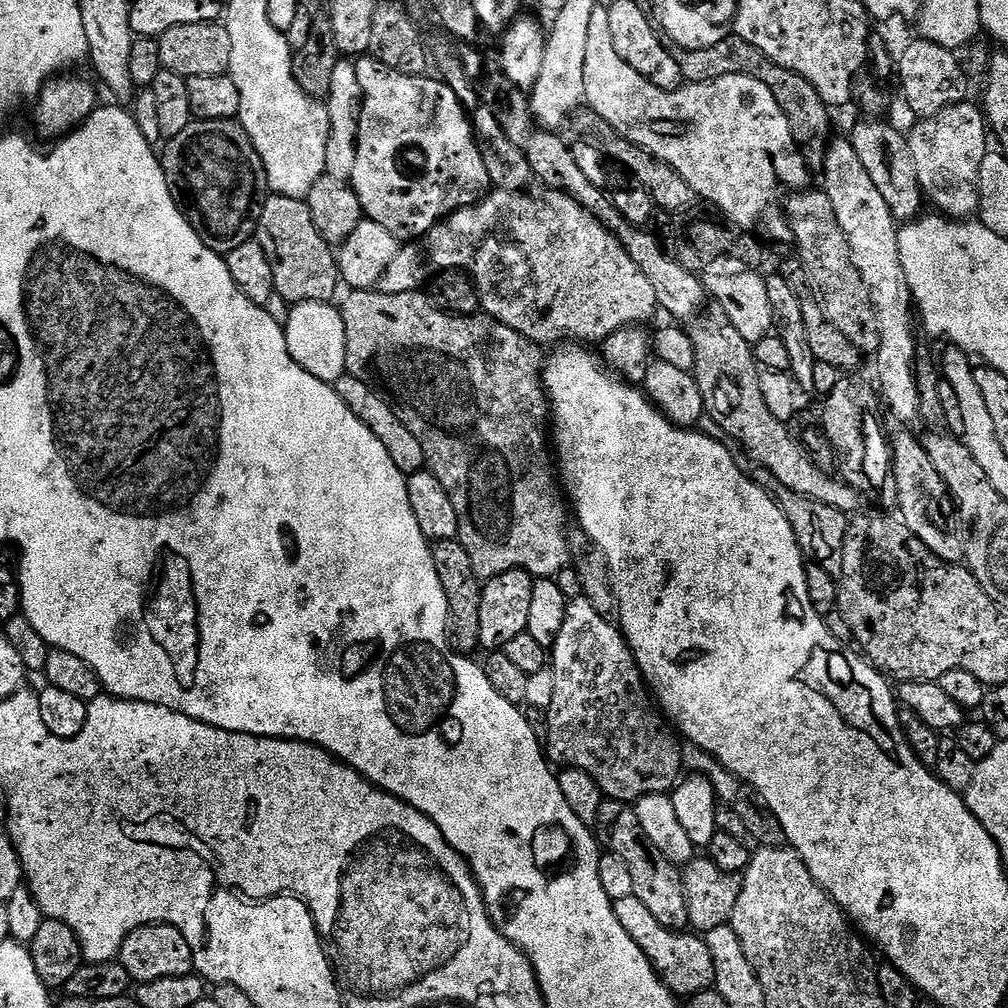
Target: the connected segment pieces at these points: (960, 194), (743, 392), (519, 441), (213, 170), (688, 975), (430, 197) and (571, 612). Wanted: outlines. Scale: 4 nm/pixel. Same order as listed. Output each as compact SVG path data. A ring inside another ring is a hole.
M972 102L955 104L933 116L923 117L907 133L908 149L918 174L921 193L932 199L933 209L961 222L979 211L979 166L990 151L990 129L983 111Z
M715 302L709 303L699 320L700 328L689 327L687 333L694 346L694 375L698 382L698 390L702 390L702 402L707 419L709 421L712 419L728 435L726 437L729 441L740 444L753 465L765 468L770 475L778 478L778 482L782 482L786 490L794 490L794 494L802 494L802 498L810 498L814 502L822 502L822 506L834 506L834 510L845 514L859 513L860 503L862 503L860 492L851 488L842 478L822 474L822 470L814 466L807 450L796 441L789 425L785 421L774 418L774 414L770 414L766 406L766 398L762 398L761 369L756 363L753 345L748 344L746 338L738 334L738 330L734 330L722 306Z
M352 290L347 293L344 304L339 305L342 314L342 326L346 326L346 373L349 376L366 382L374 391L380 393L390 402L394 414L418 438L422 445L422 454L427 471L442 482L446 494L450 494L450 502L454 502L454 511L458 513L458 537L460 544L470 554L470 562L474 565L474 574L481 582L494 578L498 574L506 574L506 570L522 569L529 572L533 578L556 578L564 567L569 567L570 553L568 541L570 527L570 508L554 467L554 456L550 451L550 405L548 393L544 391L544 365L546 356L541 345L532 343L522 334L510 330L493 316L473 314L457 316L436 307L431 299L423 295L423 291L403 292L402 294L386 294L379 290Z
M193 119L192 124L186 126L186 130L182 130L182 134L167 141L163 148L162 163L170 194L180 207L181 214L187 218L190 226L200 235L207 248L227 254L230 250L238 250L242 242L255 237L262 206L270 193L262 158L254 150L246 130L239 122Z
M634 895L630 898L618 898L614 903L618 922L622 922L622 930L626 930L626 934L630 934L634 942L638 942L638 950L646 954L656 975L672 991L673 996L691 998L699 992L709 991L715 985L714 958L710 958L707 939L688 930L675 932L662 926L662 922L658 922L658 918L654 918L654 914L650 914L645 904L638 902L638 898Z
M371 58L357 59L355 65L364 105L358 130L358 162L354 162L350 187L356 191L361 213L367 219L390 230L397 241L415 242L427 237L433 226L453 212L470 208L483 199L484 189L489 187L486 162L482 162L480 148L476 145L469 113L443 80L428 80L427 75L407 76Z
M582 594L577 595L577 600L576 597L569 599L566 622L562 625L562 634L558 634L558 642L554 642L554 646L550 649L550 667L554 674L554 702L550 702L550 706L546 710L546 716L548 716L548 721L546 721L548 729L546 756L553 765L560 764L561 769L577 768L586 774L590 774L590 778L594 778L594 782L598 782L601 792L604 793L607 799L620 800L623 804L635 805L636 801L644 796L668 794L676 787L682 776L680 762L682 744L677 733L670 727L669 721L665 719L659 707L654 703L654 697L648 685L644 682L644 676L640 672L638 662L634 658L630 646L624 641L623 632L613 621L612 624L610 621L611 619L608 616L598 614L598 610L594 610L594 606L590 606L590 602Z

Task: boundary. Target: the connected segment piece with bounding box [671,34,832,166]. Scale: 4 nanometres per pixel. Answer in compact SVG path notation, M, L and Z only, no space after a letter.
M735 34L725 35L724 40L716 43L715 46L710 46L706 54L697 54L677 47L673 47L671 53L674 62L678 62L687 83L705 84L723 76L738 74L758 78L758 82L770 86L778 106L782 106L782 114L786 114L786 122L790 122L794 142L803 152L806 163L809 166L823 165L826 141L829 139L828 131L832 128L832 120L828 117L831 116L830 109L824 105L822 98L818 98L818 90L814 90L814 86L810 86L806 78L798 78L798 74L770 62L770 58L762 54L762 50L750 46L750 42Z

